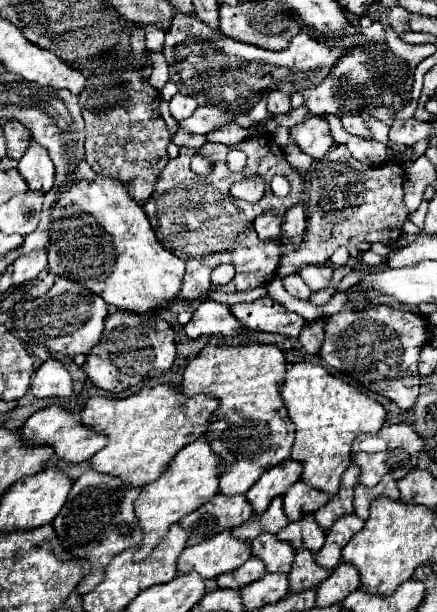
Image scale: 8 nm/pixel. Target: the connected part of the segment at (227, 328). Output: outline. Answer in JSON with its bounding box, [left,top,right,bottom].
[184,302,242,338]

